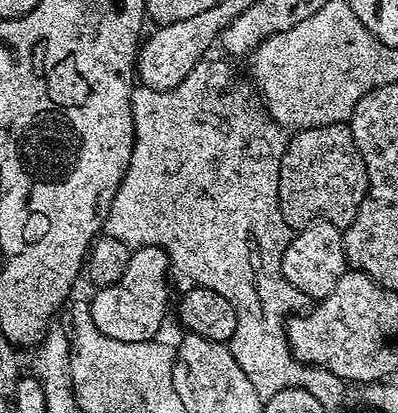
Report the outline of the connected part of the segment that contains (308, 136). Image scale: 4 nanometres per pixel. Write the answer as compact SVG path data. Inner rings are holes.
M346 123L295 130L289 136L280 161L278 208L282 222L294 233L320 221L348 228L356 213L360 213L369 184L364 157L360 157L356 137Z

